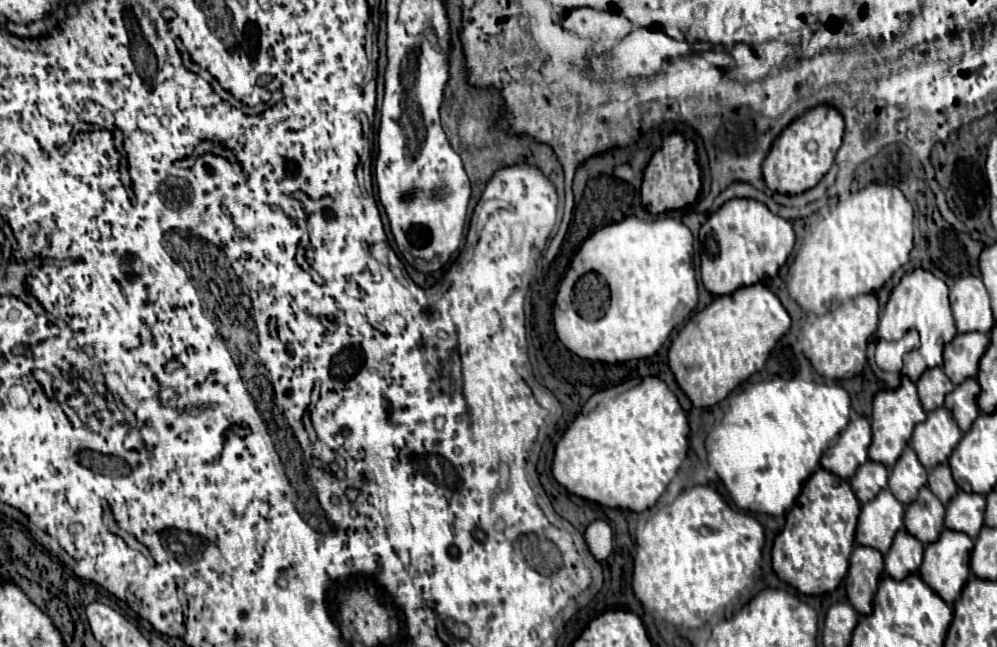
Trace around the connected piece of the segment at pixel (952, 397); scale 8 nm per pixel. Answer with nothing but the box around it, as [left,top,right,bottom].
[944,378,980,432]

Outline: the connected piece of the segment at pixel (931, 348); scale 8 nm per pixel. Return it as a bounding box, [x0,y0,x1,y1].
[876,268,958,390]

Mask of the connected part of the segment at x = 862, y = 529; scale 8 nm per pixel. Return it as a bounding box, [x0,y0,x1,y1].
[856,490,904,554]

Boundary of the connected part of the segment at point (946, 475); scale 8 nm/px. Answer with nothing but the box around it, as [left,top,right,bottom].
[930,464,958,504]

